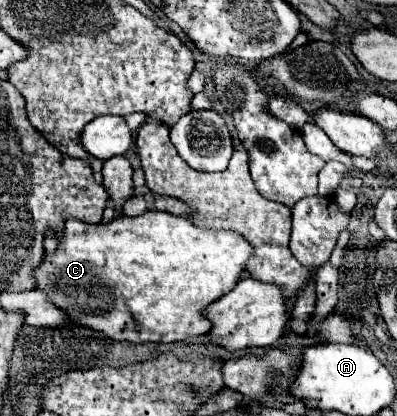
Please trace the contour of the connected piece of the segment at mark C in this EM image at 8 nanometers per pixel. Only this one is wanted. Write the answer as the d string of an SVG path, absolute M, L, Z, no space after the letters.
M146 212L136 218L118 216L108 224L96 226L68 218L58 236L58 248L54 254L44 254L44 262L34 270L34 280L36 290L46 290L50 302L62 308L72 324L98 330L118 342L170 344L210 332L210 322L202 310L222 294L228 294L246 276L244 262L252 252L252 246L240 234L198 228L188 216Z

